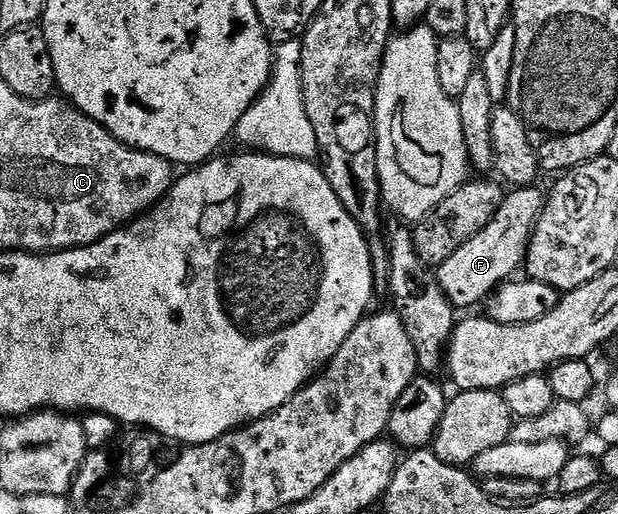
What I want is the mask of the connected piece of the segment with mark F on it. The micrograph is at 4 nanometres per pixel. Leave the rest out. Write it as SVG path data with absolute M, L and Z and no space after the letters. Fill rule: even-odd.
M514 188L509 192L510 195L507 193L501 199L502 207L493 211L490 223L437 267L436 277L440 288L459 311L469 311L469 306L476 305L481 298L489 299L503 283L513 279L517 275L514 273L523 265L534 223L542 212L544 194L538 188Z

